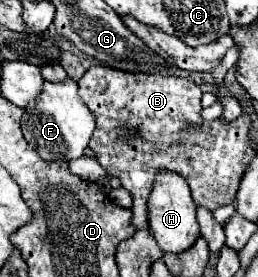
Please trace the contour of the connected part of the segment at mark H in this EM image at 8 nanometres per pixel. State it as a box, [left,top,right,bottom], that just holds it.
[147,170,199,254]

